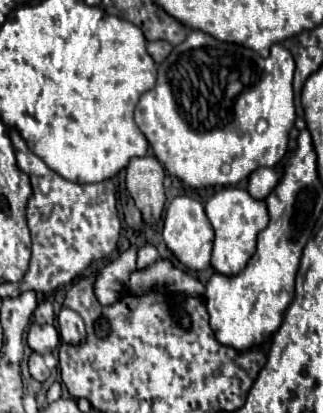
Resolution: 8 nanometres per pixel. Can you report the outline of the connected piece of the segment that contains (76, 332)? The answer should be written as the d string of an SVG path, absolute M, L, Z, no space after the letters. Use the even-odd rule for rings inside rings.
M63 308L63 310L59 312L59 316L57 316L57 322L59 322L61 338L63 338L65 342L79 344L83 338L87 338L83 318L81 318L79 314L75 314L71 308Z

